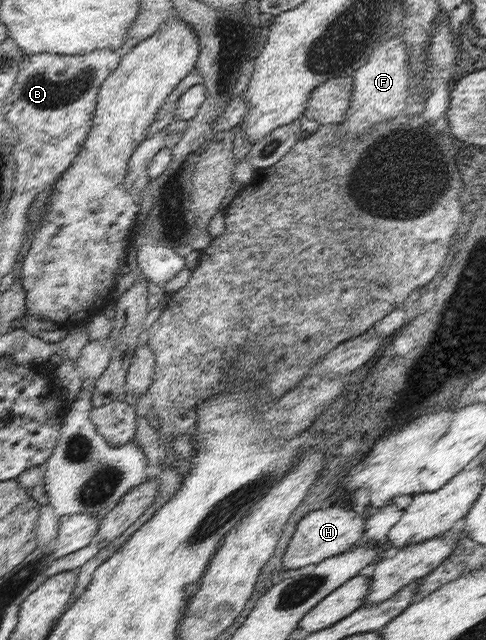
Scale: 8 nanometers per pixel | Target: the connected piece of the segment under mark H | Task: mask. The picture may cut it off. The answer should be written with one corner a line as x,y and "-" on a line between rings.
342,506
334,509
318,509
308,513
298,522
297,529
284,555
284,569
297,570
310,565
319,564
323,559
348,552
358,544
366,527
366,514
352,511
353,507

